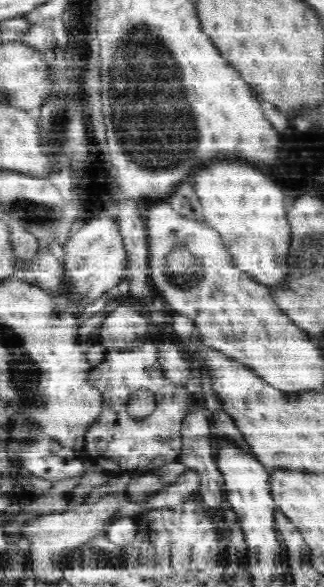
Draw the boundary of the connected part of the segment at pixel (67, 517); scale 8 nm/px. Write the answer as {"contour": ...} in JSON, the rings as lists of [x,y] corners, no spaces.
{"contour":[[[126,488],[122,490],[114,490],[114,492],[108,492],[106,496],[94,500],[94,502],[86,502],[78,508],[78,512],[64,512],[64,514],[50,514],[50,516],[44,516],[36,522],[32,522],[28,528],[26,528],[26,534],[32,536],[32,542],[34,546],[30,546],[32,551],[32,558],[34,562],[40,558],[52,558],[62,554],[66,548],[72,548],[76,544],[86,544],[86,542],[92,542],[94,538],[98,536],[107,538],[106,532],[112,524],[112,520],[118,516],[120,508],[124,508],[128,502],[132,502],[130,494]]]}

